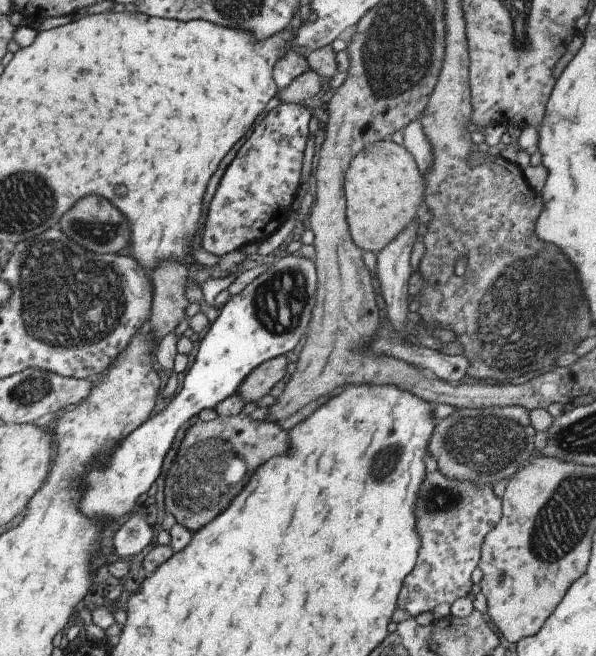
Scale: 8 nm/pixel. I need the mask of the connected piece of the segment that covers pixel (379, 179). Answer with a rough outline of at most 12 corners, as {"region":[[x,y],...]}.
{"region":[[387,138],[345,176],[354,244],[384,250],[427,201],[425,178]]}

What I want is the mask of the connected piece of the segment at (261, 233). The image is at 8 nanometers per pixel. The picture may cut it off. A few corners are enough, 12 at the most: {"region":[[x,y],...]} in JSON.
{"region":[[280,103],[210,202],[202,246],[222,257],[289,219],[312,117]]}

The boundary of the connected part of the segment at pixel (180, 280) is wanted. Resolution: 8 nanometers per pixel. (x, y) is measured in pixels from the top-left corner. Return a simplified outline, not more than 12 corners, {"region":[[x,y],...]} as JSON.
{"region":[[184,264],[154,268],[154,342],[174,333],[190,305]]}

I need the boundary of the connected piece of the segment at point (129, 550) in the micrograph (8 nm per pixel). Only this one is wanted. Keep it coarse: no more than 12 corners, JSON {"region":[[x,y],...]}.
{"region":[[135,513],[116,530],[116,552],[137,556],[154,531]]}

